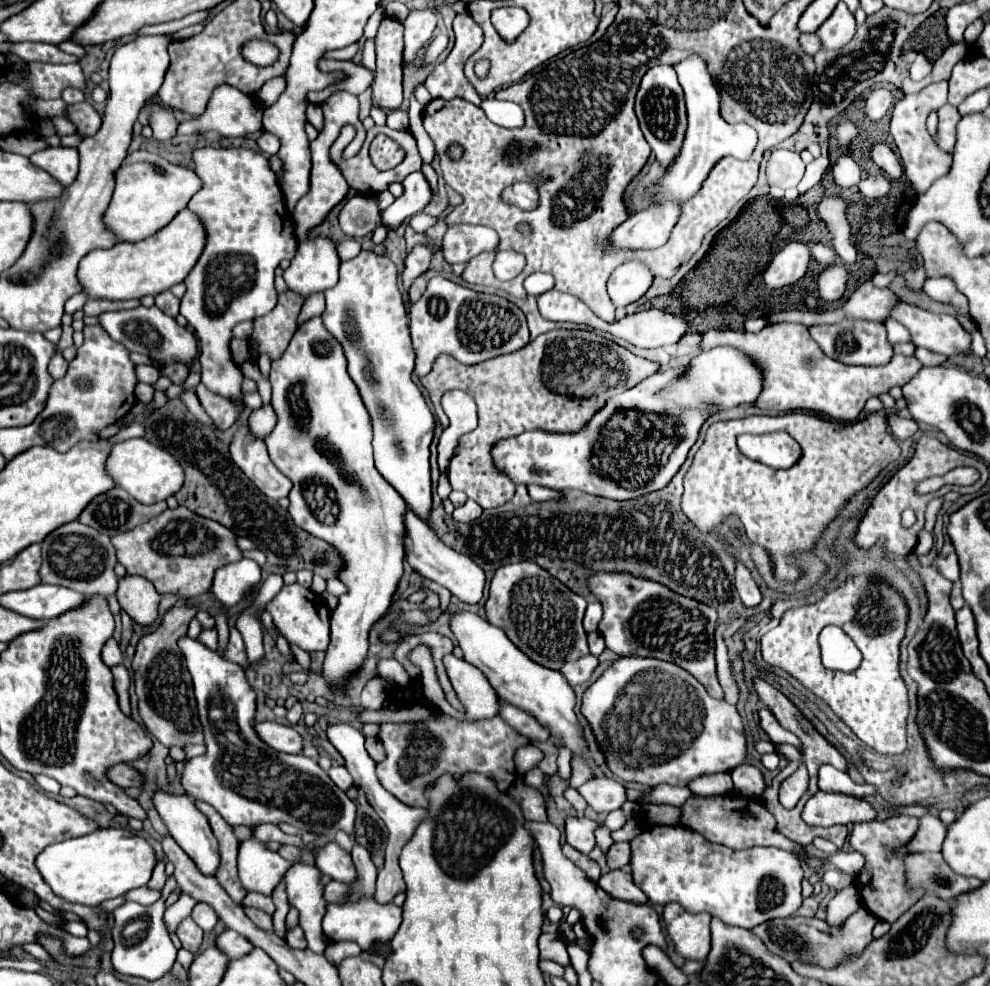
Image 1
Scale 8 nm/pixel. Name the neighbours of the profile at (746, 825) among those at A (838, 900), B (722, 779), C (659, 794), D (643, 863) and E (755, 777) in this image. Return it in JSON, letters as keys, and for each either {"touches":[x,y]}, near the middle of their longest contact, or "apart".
{"A":"apart","B":{"touches":[713,795]},"C":{"touches":[686,800]},"D":{"touches":[739,849]},"E":{"touches":[746,796]}}

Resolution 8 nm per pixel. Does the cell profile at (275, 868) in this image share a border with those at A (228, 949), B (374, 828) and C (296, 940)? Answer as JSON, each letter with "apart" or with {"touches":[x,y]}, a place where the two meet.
{"A":"apart","B":"apart","C":"apart"}

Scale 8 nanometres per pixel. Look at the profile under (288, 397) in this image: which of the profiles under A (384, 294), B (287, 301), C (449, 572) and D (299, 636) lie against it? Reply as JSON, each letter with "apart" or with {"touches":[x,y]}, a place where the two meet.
{"A":{"touches":[367,413]},"B":{"touches":[288,343]},"C":{"touches":[405,533]},"D":{"touches":[329,630]}}

